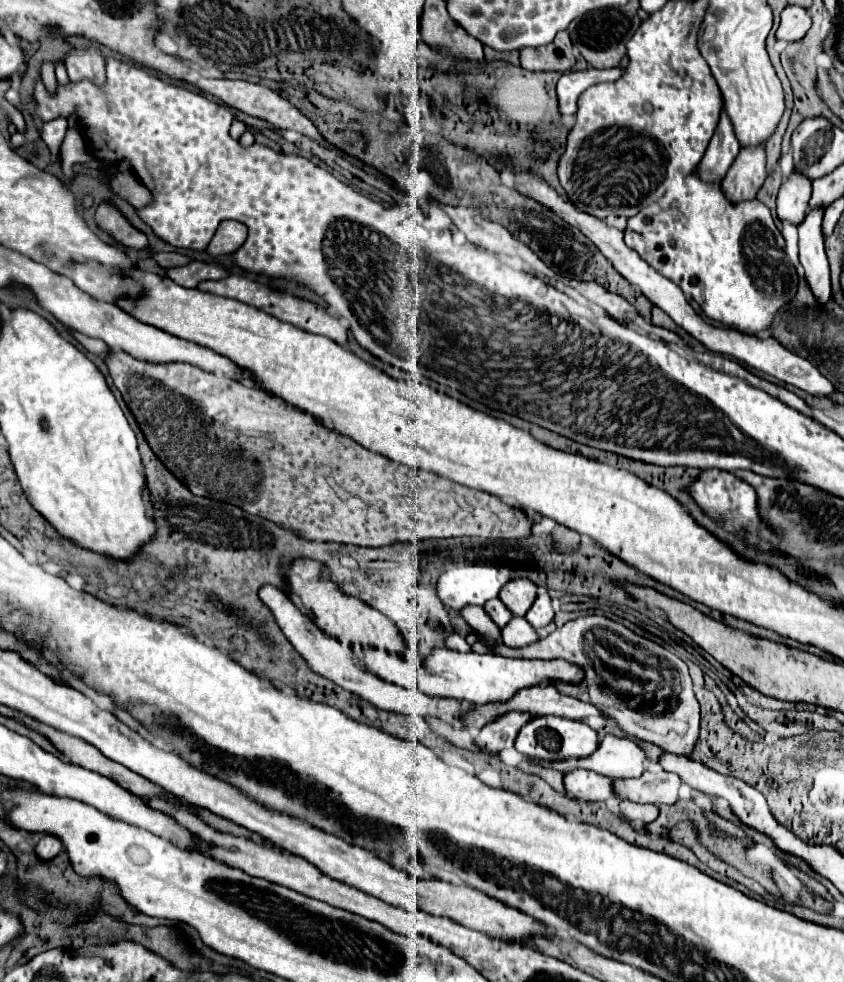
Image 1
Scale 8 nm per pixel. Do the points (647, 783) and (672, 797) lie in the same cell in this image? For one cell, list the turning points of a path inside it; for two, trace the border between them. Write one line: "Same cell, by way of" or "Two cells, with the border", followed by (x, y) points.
Same cell, by way of (659, 791)

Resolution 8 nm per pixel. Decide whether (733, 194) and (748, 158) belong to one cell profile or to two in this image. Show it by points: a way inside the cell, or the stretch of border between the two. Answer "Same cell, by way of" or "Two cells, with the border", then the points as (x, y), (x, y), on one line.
Same cell, by way of (736, 194)

